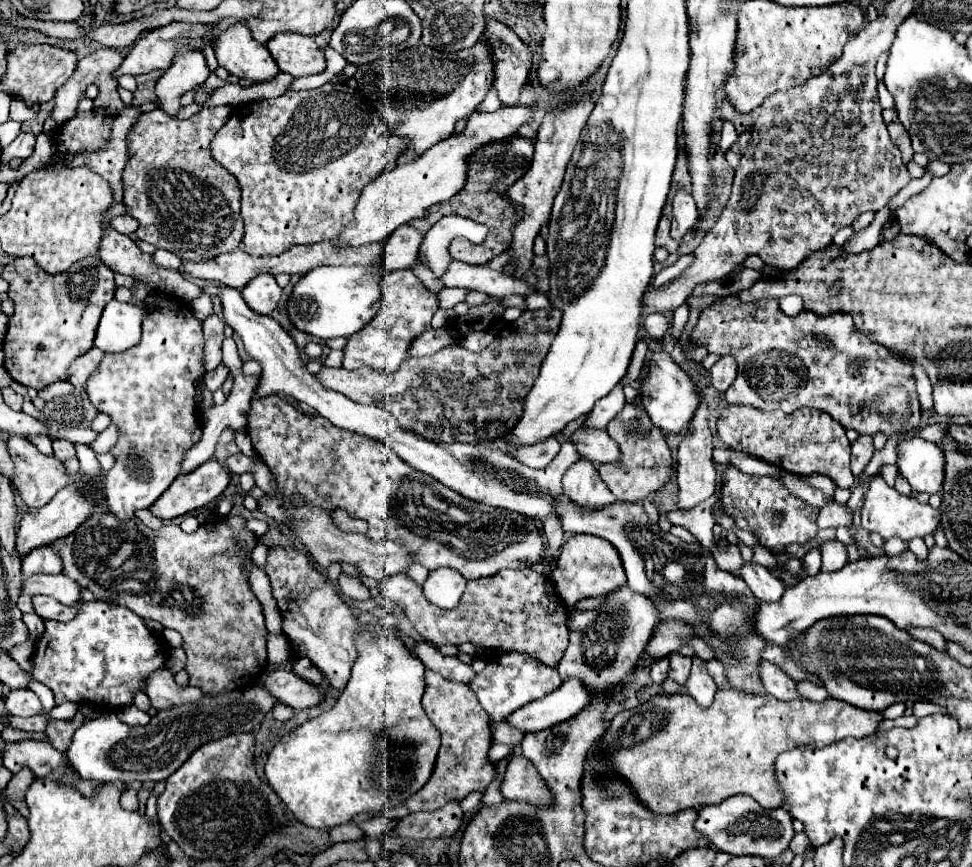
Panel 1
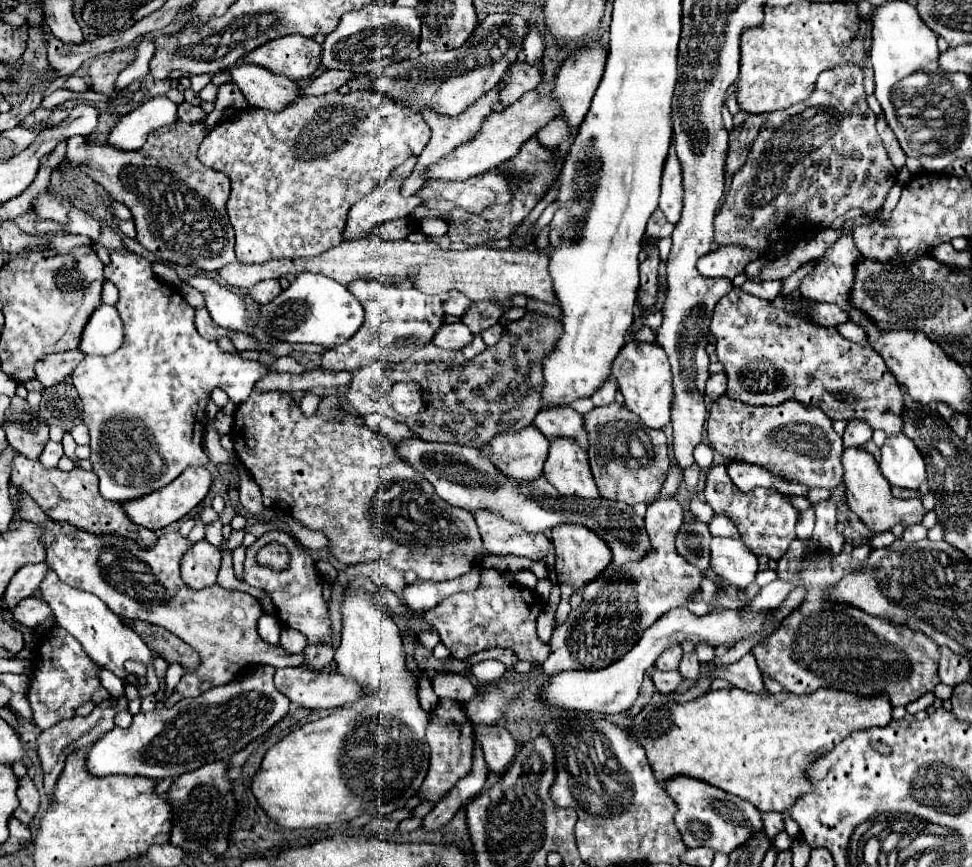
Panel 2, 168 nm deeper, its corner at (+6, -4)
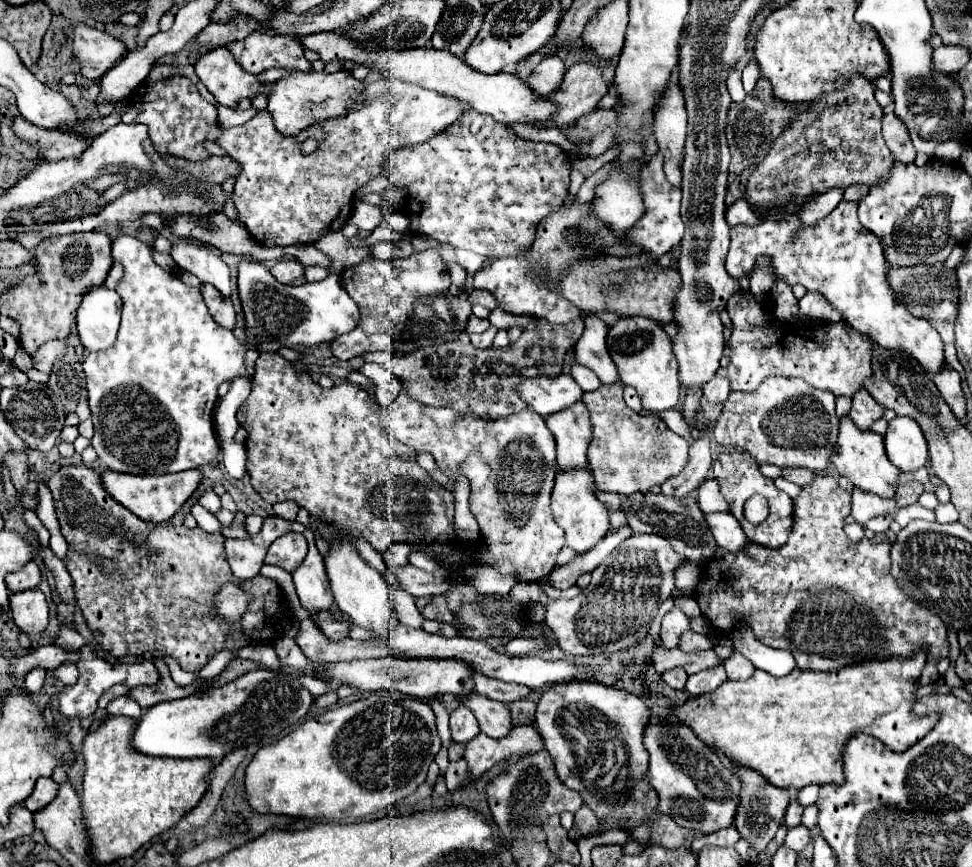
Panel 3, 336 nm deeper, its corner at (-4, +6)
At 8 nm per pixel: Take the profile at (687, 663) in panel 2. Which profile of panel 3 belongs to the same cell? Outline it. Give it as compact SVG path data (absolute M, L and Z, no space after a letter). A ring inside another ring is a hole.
M687 631L683 633L683 641L679 641L679 649L685 653L695 653L695 651L703 651L703 649L711 649L711 639L707 635L699 635L695 631Z

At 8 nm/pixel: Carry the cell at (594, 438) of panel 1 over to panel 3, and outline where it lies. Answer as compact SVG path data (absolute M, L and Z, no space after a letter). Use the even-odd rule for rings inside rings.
M559 375L553 379L537 377L519 385L519 395L535 409L541 417L569 409L583 399L583 389L575 383L571 375Z

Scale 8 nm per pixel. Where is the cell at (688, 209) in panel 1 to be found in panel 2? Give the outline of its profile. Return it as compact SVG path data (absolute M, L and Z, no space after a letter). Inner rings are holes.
M673 143L669 147L669 155L665 159L663 177L661 177L661 195L659 195L659 209L671 223L677 223L681 217L681 165L673 151Z

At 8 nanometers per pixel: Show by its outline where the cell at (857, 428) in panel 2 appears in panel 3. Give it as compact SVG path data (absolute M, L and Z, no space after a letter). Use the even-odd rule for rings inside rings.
M861 389L859 393L855 393L853 397L853 407L851 407L851 421L859 427L859 429L869 429L873 425L873 421L883 417L883 407L869 395L869 391Z

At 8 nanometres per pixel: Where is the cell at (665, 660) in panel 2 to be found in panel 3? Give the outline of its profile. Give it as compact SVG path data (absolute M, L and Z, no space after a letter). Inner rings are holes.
M673 607L661 623L661 643L665 649L675 649L679 645L679 639L685 631L689 631L689 617L679 609Z

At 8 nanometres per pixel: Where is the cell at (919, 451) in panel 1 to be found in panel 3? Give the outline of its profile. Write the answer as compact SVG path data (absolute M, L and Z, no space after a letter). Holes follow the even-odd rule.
M895 417L885 433L885 451L893 465L903 473L917 471L927 465L929 449L923 431L911 417Z

